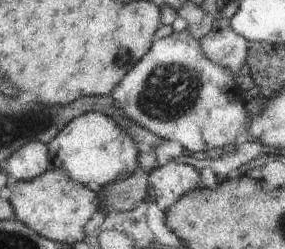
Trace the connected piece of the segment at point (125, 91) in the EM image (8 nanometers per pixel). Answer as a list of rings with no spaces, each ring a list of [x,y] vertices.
[[[185,30],[179,33],[173,32],[166,38],[156,40],[155,42],[153,41],[150,50],[147,50],[147,53],[130,70],[127,70],[127,73],[121,78],[121,80],[119,80],[119,83],[113,88],[113,90],[111,90],[109,96],[112,99],[112,102],[116,105],[116,108],[119,108],[119,110],[121,110],[121,112],[123,112],[123,114],[131,120],[131,122],[137,124],[137,126],[140,126],[141,128],[147,130],[147,132],[154,134],[162,140],[174,141],[175,143],[178,143],[188,152],[196,153],[208,151],[212,148],[222,147],[225,145],[233,145],[237,136],[245,134],[245,126],[248,119],[244,104],[240,100],[239,92],[240,91],[235,86],[233,79],[230,78],[228,71],[225,71],[218,65],[207,61],[207,58],[204,58],[203,54],[200,54],[198,42],[193,41]]]

